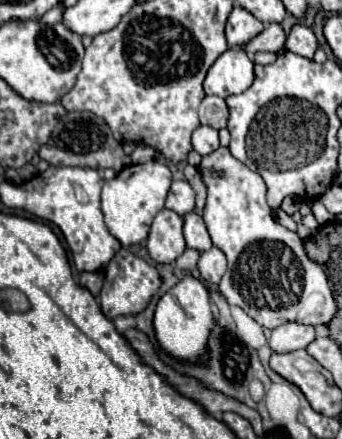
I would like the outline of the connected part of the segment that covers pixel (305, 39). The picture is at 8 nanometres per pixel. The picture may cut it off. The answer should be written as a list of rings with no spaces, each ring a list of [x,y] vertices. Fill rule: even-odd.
[[[296,23],[286,39],[286,49],[288,51],[294,51],[296,55],[302,55],[302,57],[308,57],[312,59],[314,57],[314,51],[318,49],[318,43],[316,43],[316,37],[312,33],[312,29]]]

